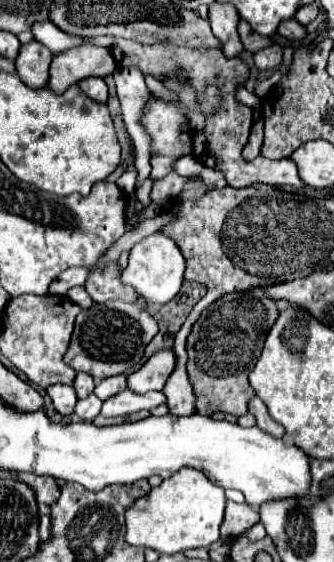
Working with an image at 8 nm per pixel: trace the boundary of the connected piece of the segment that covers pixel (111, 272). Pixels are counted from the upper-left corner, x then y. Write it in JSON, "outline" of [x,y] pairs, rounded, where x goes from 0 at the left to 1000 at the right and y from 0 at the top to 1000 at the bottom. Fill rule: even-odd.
{"outline":[[[347,468],[323,472],[305,482],[275,482],[275,489],[263,493],[269,528],[287,539],[311,539],[329,532],[407,539],[407,521],[395,521],[395,514],[371,514],[371,507],[359,507],[353,489],[359,489],[359,479],[347,475]]]}

